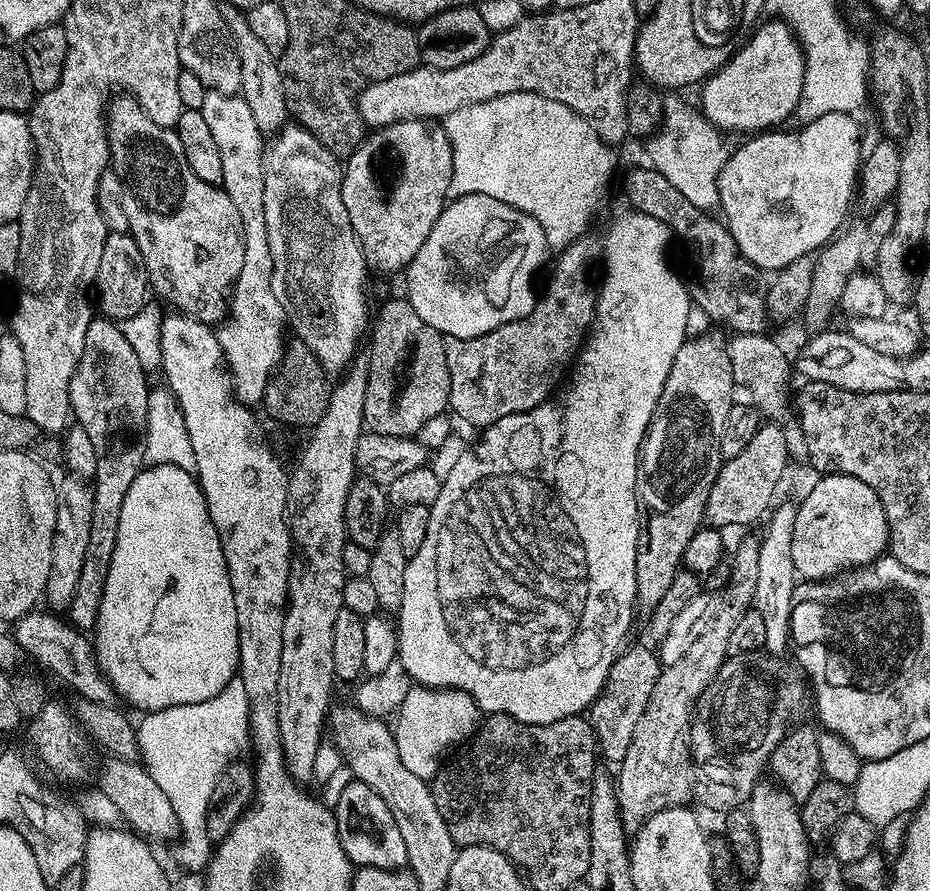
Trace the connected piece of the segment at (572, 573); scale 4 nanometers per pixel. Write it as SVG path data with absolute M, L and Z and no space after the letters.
M628 210L621 220L613 222L608 238L602 242L604 285L598 288L596 315L574 361L570 379L563 385L564 393L562 388L559 395L545 400L537 408L498 418L498 422L479 433L480 441L465 450L458 462L454 462L454 470L450 470L450 474L441 480L438 498L430 506L430 526L426 526L426 538L418 554L408 557L406 586L402 586L402 606L398 613L398 659L408 671L409 681L425 688L457 688L474 698L481 713L504 712L527 724L549 724L567 716L581 715L591 709L596 695L604 689L608 671L620 655L625 643L623 640L632 628L632 612L636 608L634 562L640 537L640 511L636 509L636 465L640 444L658 398L662 398L666 374L670 374L670 366L674 366L674 354L678 354L689 335L688 315L694 312L681 273L679 276L668 265L668 236L670 240L670 229L658 222L658 218L650 218L650 214L635 210Z

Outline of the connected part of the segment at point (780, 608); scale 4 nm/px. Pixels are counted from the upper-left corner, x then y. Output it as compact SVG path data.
M777 503L771 509L766 523L763 525L764 537L759 537L760 546L758 558L758 582L754 586L751 607L762 614L762 622L766 626L766 642L763 651L769 656L783 657L784 651L789 651L792 631L790 618L792 617L792 599L798 583L794 570L794 558L790 558L790 542L794 539L794 518L796 517L796 504Z

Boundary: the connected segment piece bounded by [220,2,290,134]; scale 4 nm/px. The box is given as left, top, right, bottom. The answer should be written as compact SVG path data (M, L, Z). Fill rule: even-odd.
M230 2L220 4L220 13L226 22L229 34L236 43L238 64L242 66L242 82L239 95L244 97L246 106L250 106L250 114L254 114L254 122L258 122L261 134L275 134L289 123L290 113L286 102L286 90L282 90L282 74L277 53L272 52L250 30L247 15Z

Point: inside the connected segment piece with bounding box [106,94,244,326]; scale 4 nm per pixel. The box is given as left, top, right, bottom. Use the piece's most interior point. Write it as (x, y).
(190, 235)

